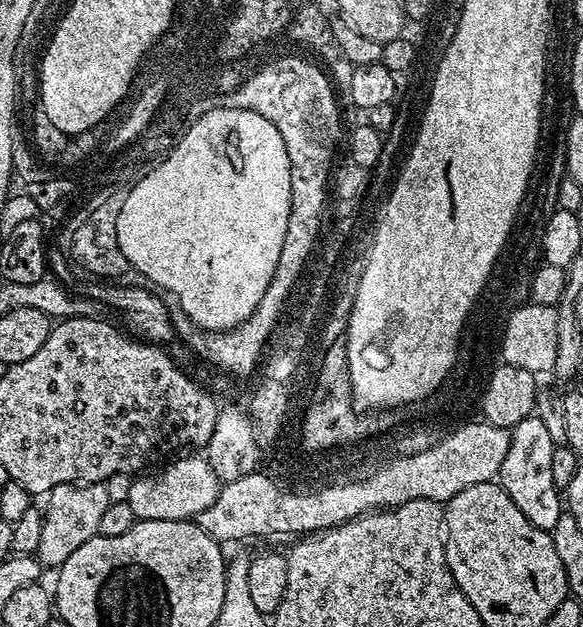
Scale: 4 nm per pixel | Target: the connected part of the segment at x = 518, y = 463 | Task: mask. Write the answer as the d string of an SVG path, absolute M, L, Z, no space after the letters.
M537 415L522 419L522 423L510 430L512 438L506 451L506 459L502 459L498 483L514 499L514 507L534 523L534 527L551 530L558 523L562 512L562 493L554 483L554 475L550 472L550 462L554 460L557 446L552 444L546 426Z

